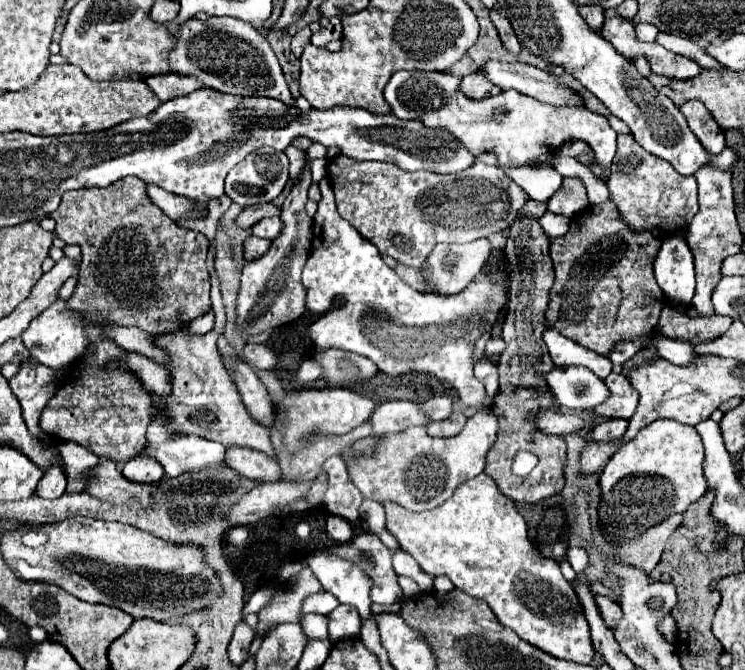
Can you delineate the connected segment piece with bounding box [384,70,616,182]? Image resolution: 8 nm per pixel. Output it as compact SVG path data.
M400 70L396 72L390 82L386 84L384 98L392 108L392 114L400 120L418 120L428 128L440 128L450 132L468 152L478 158L480 154L488 152L494 154L498 160L498 166L510 168L510 166L526 166L530 162L536 162L542 154L556 154L562 144L568 140L582 140L596 152L596 162L602 168L602 180L606 182L610 176L610 164L616 154L616 132L610 128L608 118L596 112L590 112L586 106L552 106L546 102L540 102L532 96L514 92L514 90L502 90L498 96L488 98L468 98L460 90L460 78L448 74L448 72L420 72L420 70Z

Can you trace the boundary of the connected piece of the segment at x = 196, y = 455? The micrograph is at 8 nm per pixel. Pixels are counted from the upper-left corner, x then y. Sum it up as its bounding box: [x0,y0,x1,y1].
[142,416,226,478]

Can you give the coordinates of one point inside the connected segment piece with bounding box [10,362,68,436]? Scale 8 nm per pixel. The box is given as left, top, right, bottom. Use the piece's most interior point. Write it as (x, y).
(33, 387)

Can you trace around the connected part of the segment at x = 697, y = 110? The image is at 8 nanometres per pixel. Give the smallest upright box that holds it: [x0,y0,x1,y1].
[680,100,726,152]

